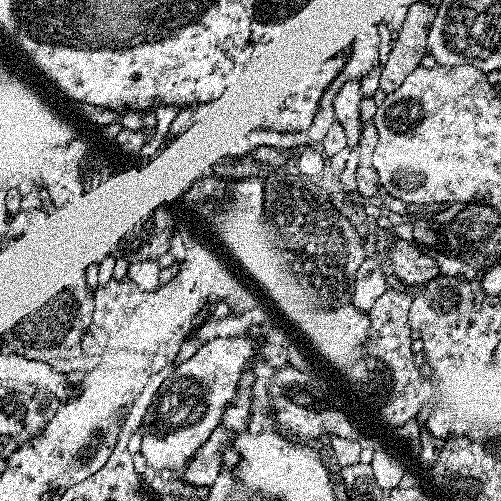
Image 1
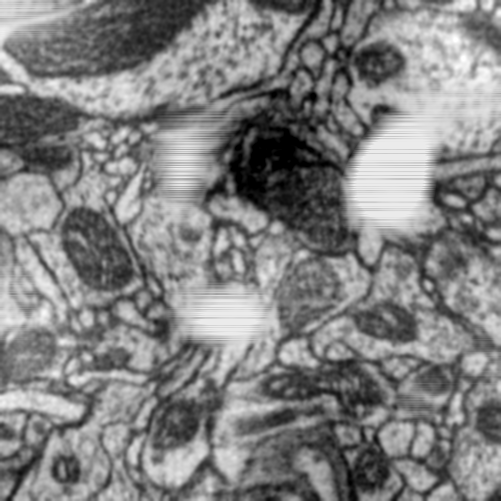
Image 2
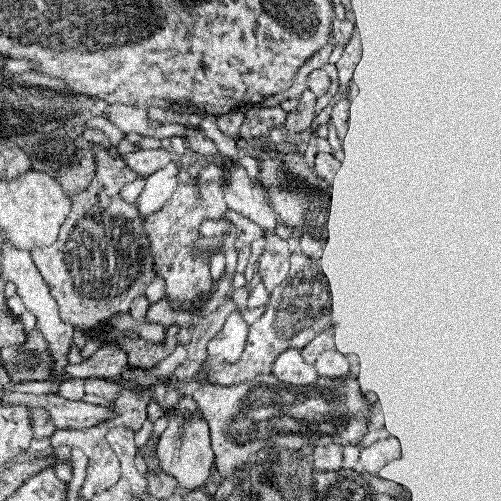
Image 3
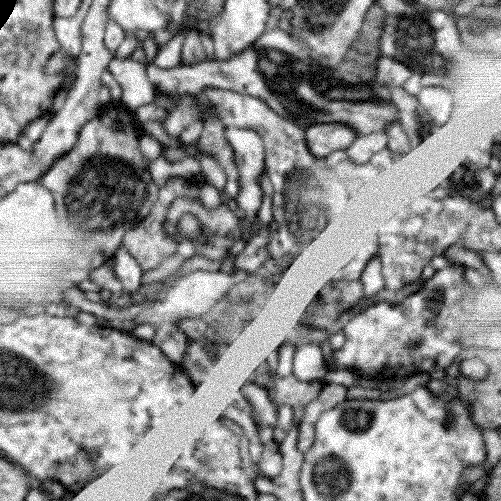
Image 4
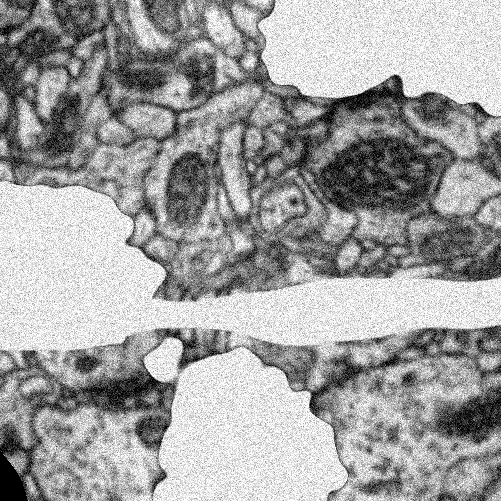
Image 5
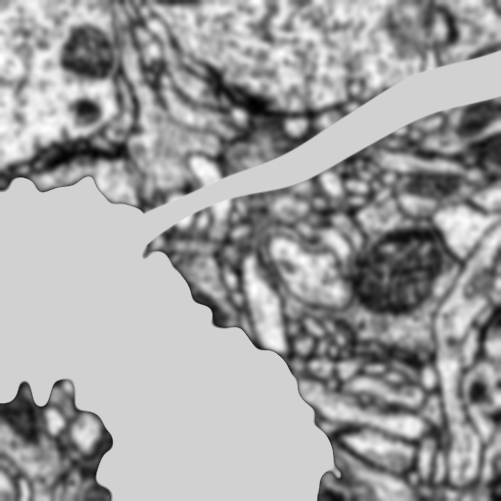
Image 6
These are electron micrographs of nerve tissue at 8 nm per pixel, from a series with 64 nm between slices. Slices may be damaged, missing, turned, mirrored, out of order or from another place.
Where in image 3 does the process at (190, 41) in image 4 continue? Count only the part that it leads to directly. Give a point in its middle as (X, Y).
(168, 399)

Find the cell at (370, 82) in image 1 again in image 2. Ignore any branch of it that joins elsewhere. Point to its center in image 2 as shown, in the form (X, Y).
(330, 44)

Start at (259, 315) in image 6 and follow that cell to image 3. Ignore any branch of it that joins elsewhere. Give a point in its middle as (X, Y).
(231, 342)

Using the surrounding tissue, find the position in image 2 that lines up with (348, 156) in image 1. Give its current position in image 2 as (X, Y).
(317, 92)

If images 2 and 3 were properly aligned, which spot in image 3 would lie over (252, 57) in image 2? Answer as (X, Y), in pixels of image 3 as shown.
(256, 71)

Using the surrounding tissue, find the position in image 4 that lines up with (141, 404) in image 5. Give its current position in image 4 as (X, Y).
(370, 391)

